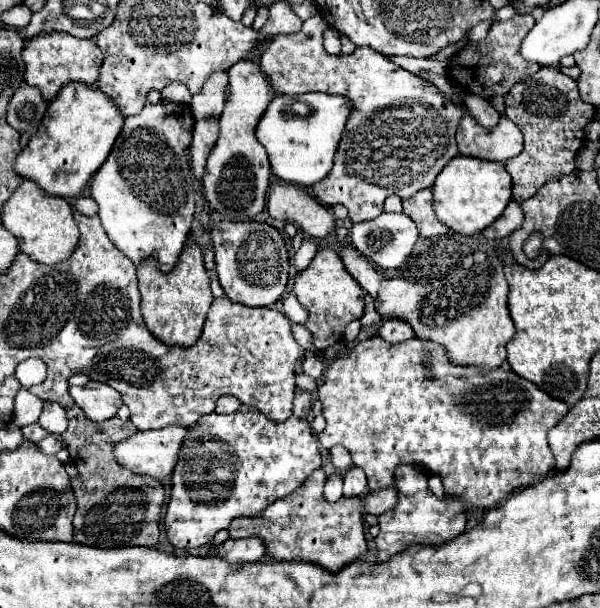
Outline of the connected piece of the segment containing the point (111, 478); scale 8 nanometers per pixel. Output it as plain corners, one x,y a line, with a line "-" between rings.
71,403
65,407
69,427
61,435
63,443
69,449
71,461
79,469
79,479
73,483
73,491
77,497
77,513
73,517
75,527
75,543
91,545
91,547
155,547
159,543
159,517
165,501
165,487
133,487
133,471
121,467
117,459
113,459
113,447
117,441
127,439
137,429
133,423
123,421
119,417
111,417
103,423
95,423
83,415
83,411

